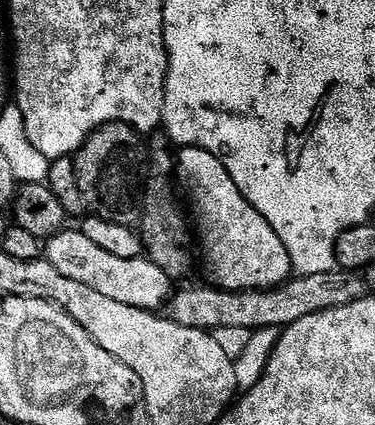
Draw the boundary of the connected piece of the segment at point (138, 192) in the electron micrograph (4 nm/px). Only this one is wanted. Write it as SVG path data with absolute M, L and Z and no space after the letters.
M109 123L91 131L82 143L82 147L73 156L76 169L76 181L80 185L80 193L86 202L86 210L90 215L98 215L104 221L116 221L116 225L134 227L142 222L142 208L148 190L146 184L146 167L148 171L148 147L143 136L127 123Z

